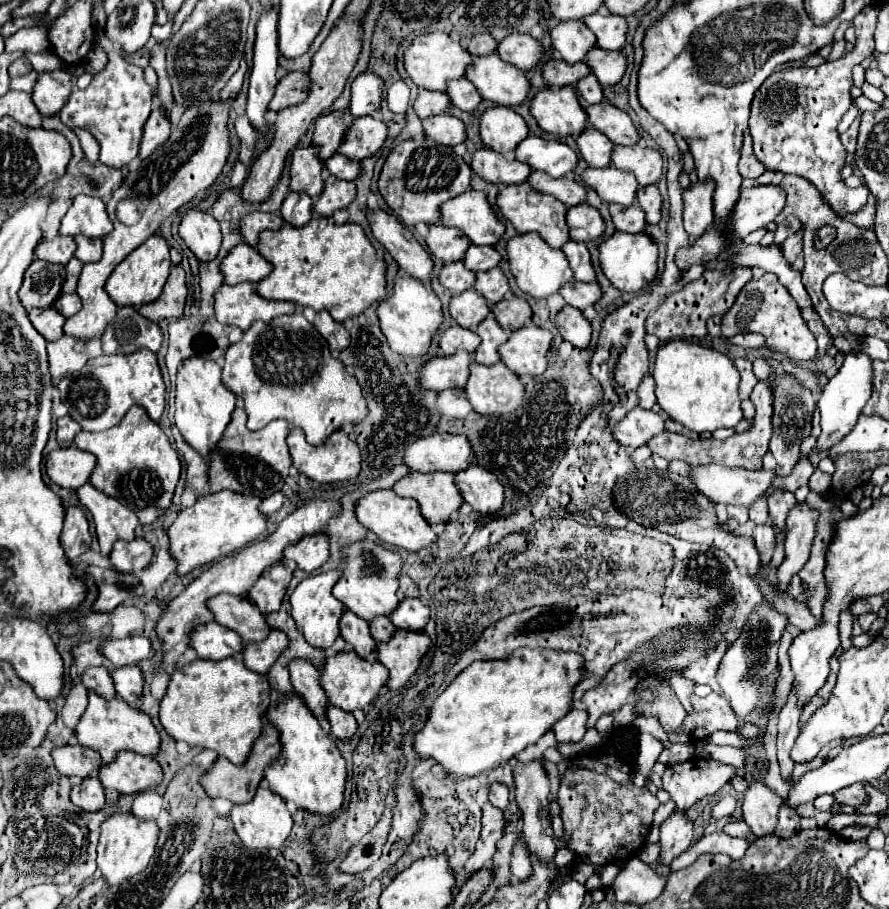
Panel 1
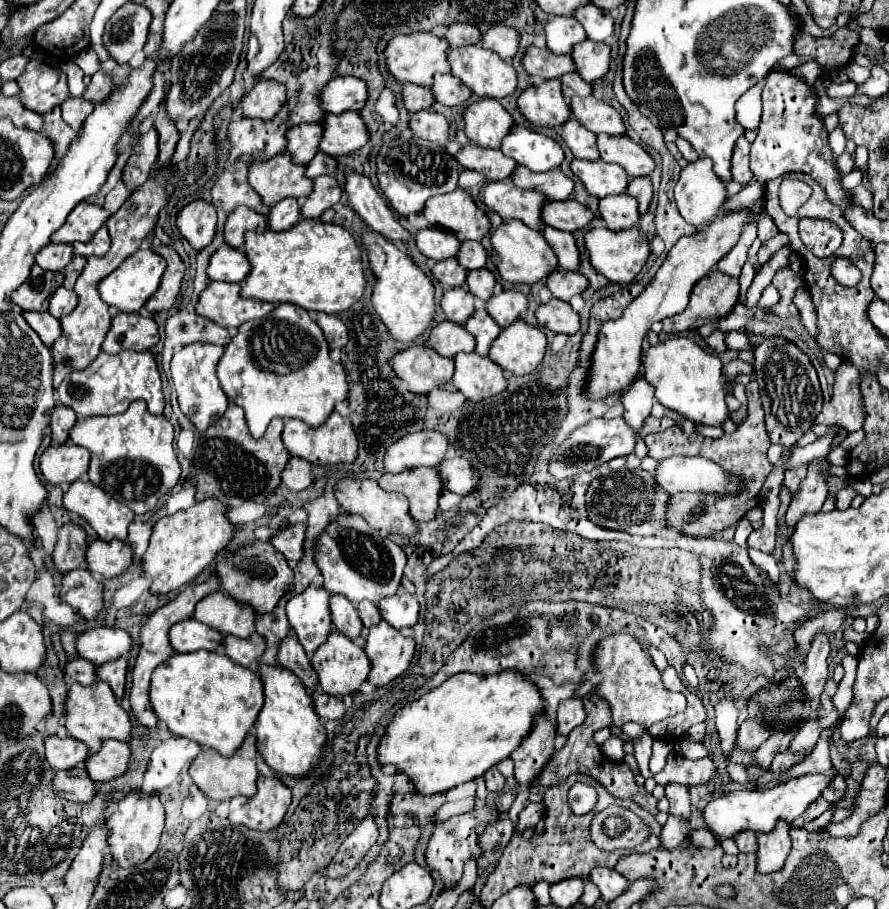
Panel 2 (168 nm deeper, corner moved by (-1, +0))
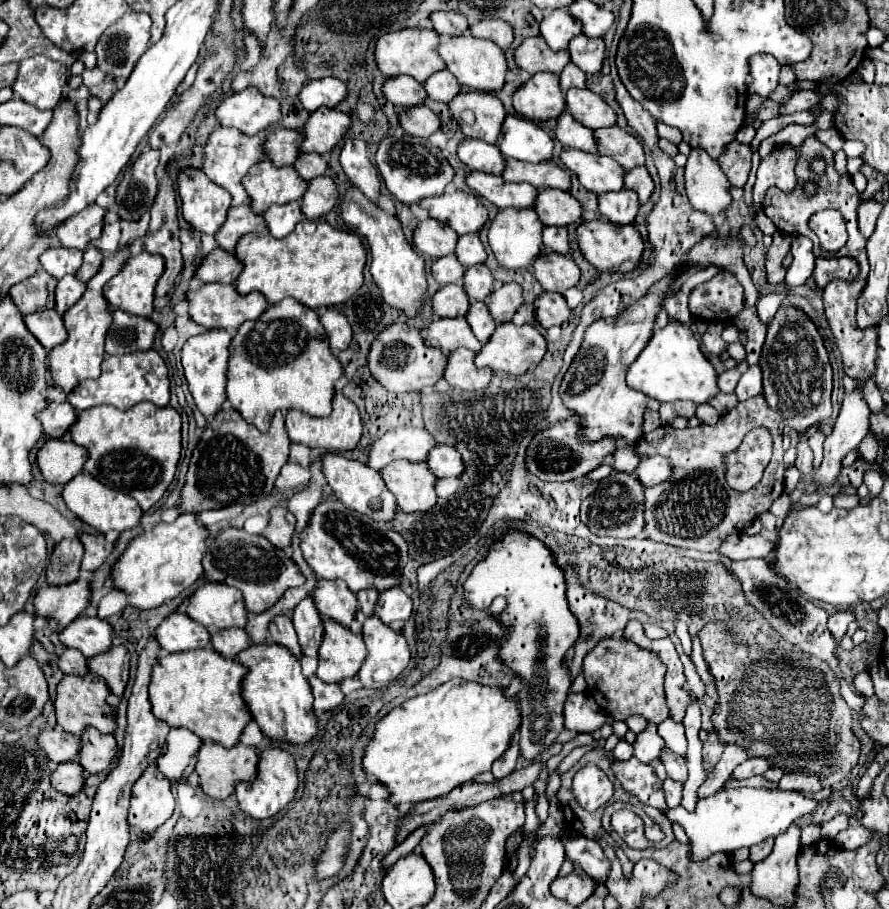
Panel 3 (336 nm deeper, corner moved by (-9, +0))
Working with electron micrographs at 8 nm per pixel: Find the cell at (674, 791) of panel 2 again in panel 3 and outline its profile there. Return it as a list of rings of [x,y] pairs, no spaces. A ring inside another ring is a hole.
[[[668,751],[668,753],[662,755],[662,763],[664,763],[670,779],[674,779],[678,783],[686,783],[688,769],[686,769],[686,759],[682,755],[676,755],[676,753]]]

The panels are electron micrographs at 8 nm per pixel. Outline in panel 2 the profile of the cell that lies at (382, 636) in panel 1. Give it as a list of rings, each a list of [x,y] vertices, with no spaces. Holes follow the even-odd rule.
[[[362,601],[362,603],[360,603],[356,609],[358,609],[360,621],[362,621],[362,625],[364,625],[364,627],[372,627],[374,623],[382,621],[378,607],[376,607],[374,603],[370,603],[370,601]]]

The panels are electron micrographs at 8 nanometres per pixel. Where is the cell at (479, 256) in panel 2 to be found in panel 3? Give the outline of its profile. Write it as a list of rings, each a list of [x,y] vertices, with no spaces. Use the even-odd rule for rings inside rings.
[[[462,235],[456,245],[456,257],[464,267],[472,267],[486,261],[486,249],[478,235]]]

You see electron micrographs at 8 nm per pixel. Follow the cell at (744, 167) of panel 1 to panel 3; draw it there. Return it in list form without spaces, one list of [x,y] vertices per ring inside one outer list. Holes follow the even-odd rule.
[[[732,141],[718,163],[732,187],[744,187],[752,169],[752,149],[748,143]]]

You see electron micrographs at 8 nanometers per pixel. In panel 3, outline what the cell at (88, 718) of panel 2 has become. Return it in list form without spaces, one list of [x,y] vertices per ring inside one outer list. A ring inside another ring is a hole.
[[[88,673],[86,677],[66,675],[58,685],[58,695],[54,701],[58,725],[72,735],[82,735],[82,731],[86,727],[96,727],[102,733],[114,733],[116,731],[116,717],[114,717],[112,707],[106,701],[108,695],[110,695],[110,689],[106,687],[106,681],[94,673]]]

